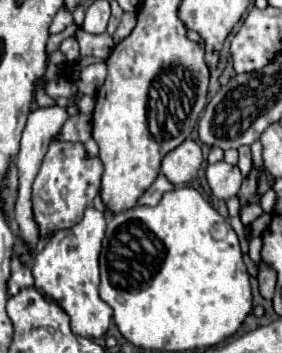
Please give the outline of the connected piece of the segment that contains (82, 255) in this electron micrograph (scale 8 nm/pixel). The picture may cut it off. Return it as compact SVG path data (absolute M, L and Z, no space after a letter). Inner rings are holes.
M86 207L84 217L70 229L56 231L46 247L36 255L32 265L34 287L50 301L58 303L70 317L70 327L74 335L82 337L102 337L112 321L112 309L98 295L98 255L100 243L104 239L106 221L96 207Z

